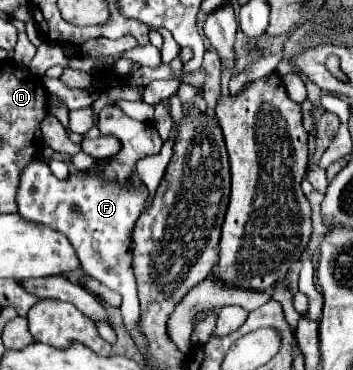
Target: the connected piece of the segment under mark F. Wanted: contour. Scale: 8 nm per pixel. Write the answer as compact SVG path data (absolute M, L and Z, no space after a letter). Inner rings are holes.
M32 161L24 175L20 177L20 191L18 191L18 213L32 221L46 227L52 227L64 233L70 243L74 245L78 259L84 271L98 279L112 291L122 295L122 315L124 325L138 343L140 351L144 351L144 337L138 331L138 295L136 295L136 279L132 273L132 227L148 199L148 191L124 191L120 189L118 181L104 181L100 175L90 173L90 169L78 171L66 179L59 180L50 173L46 161Z

